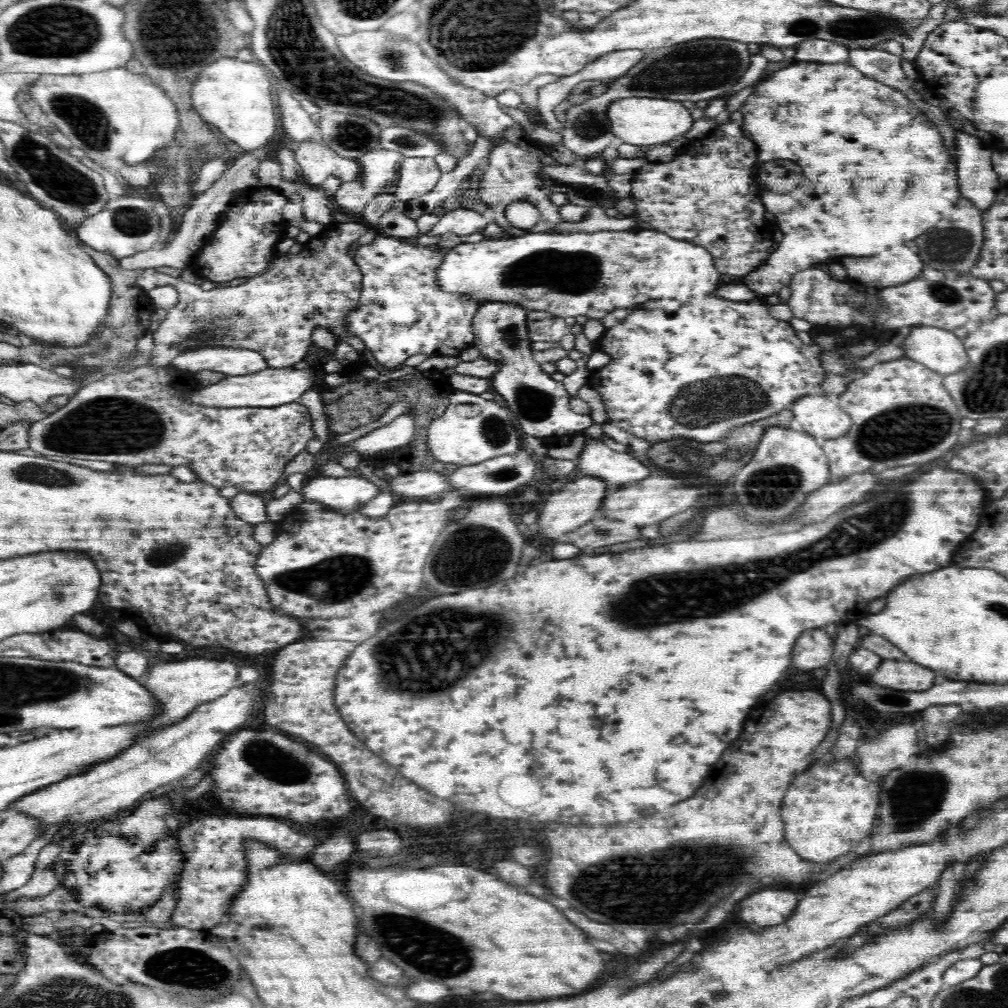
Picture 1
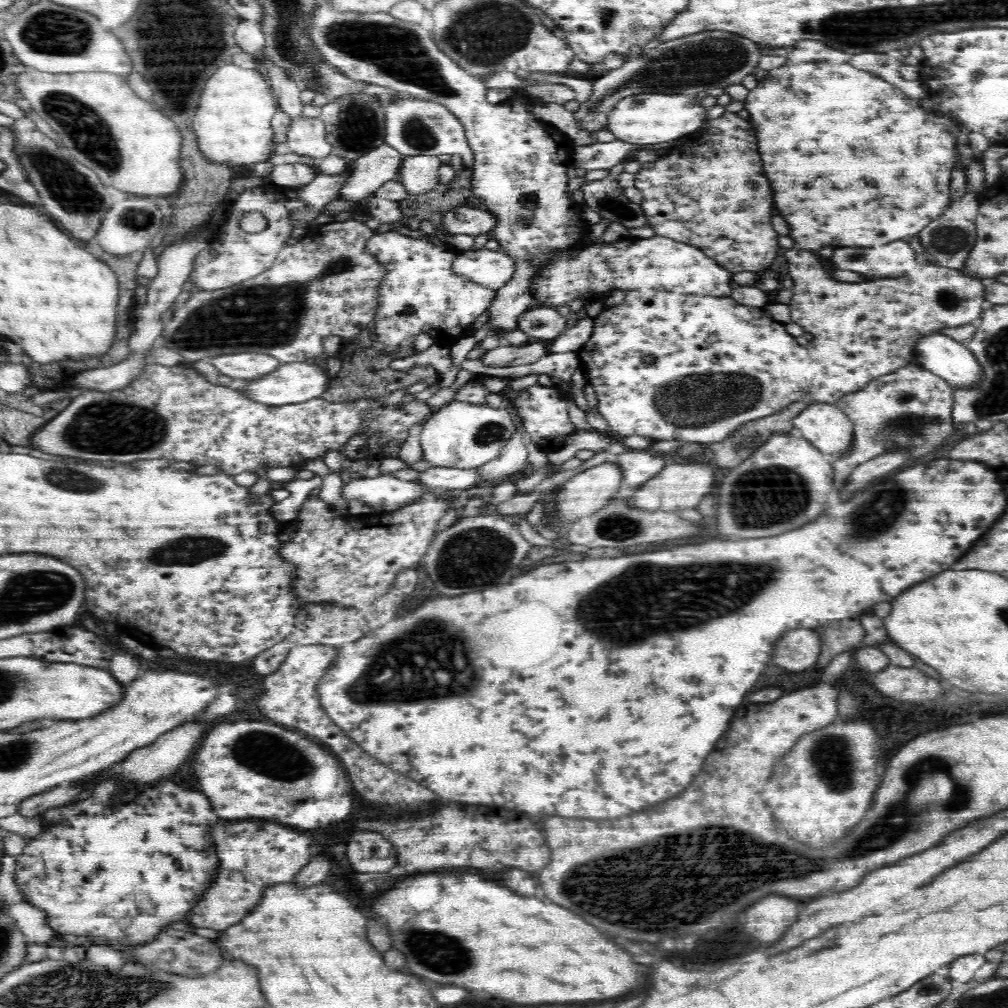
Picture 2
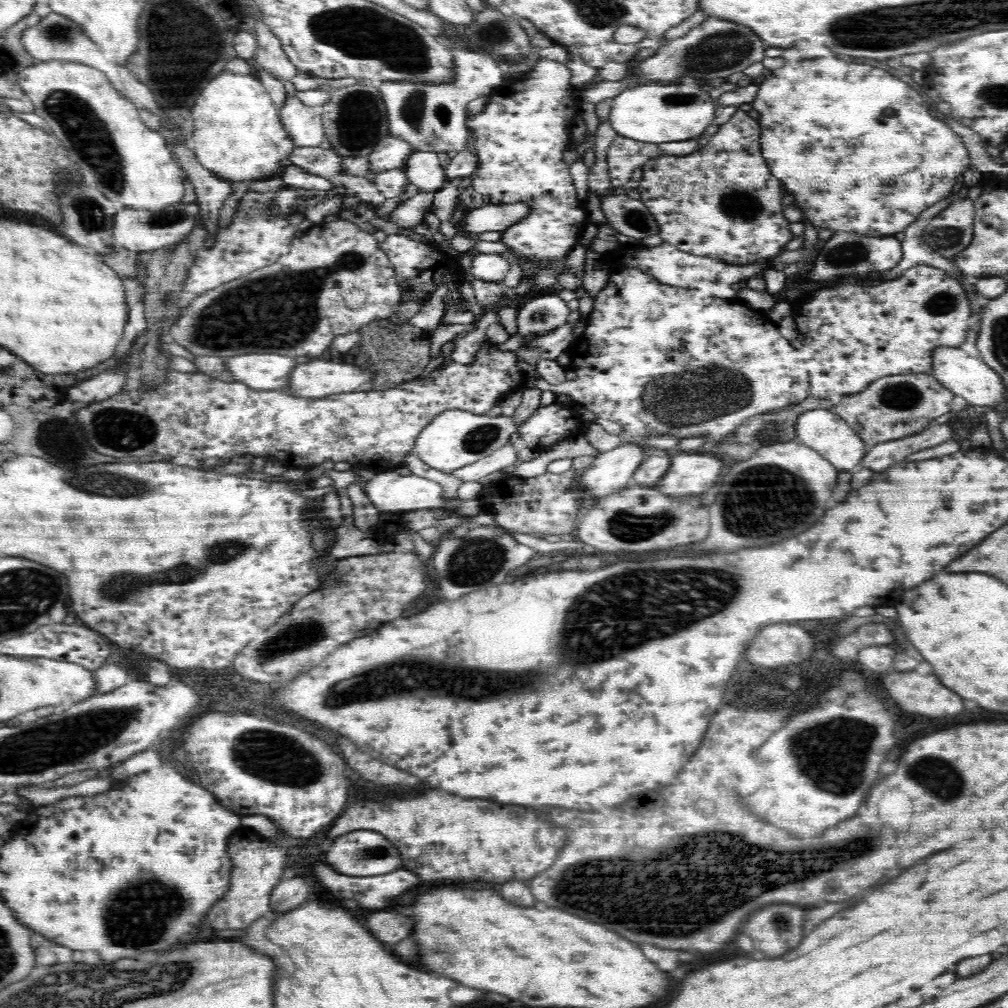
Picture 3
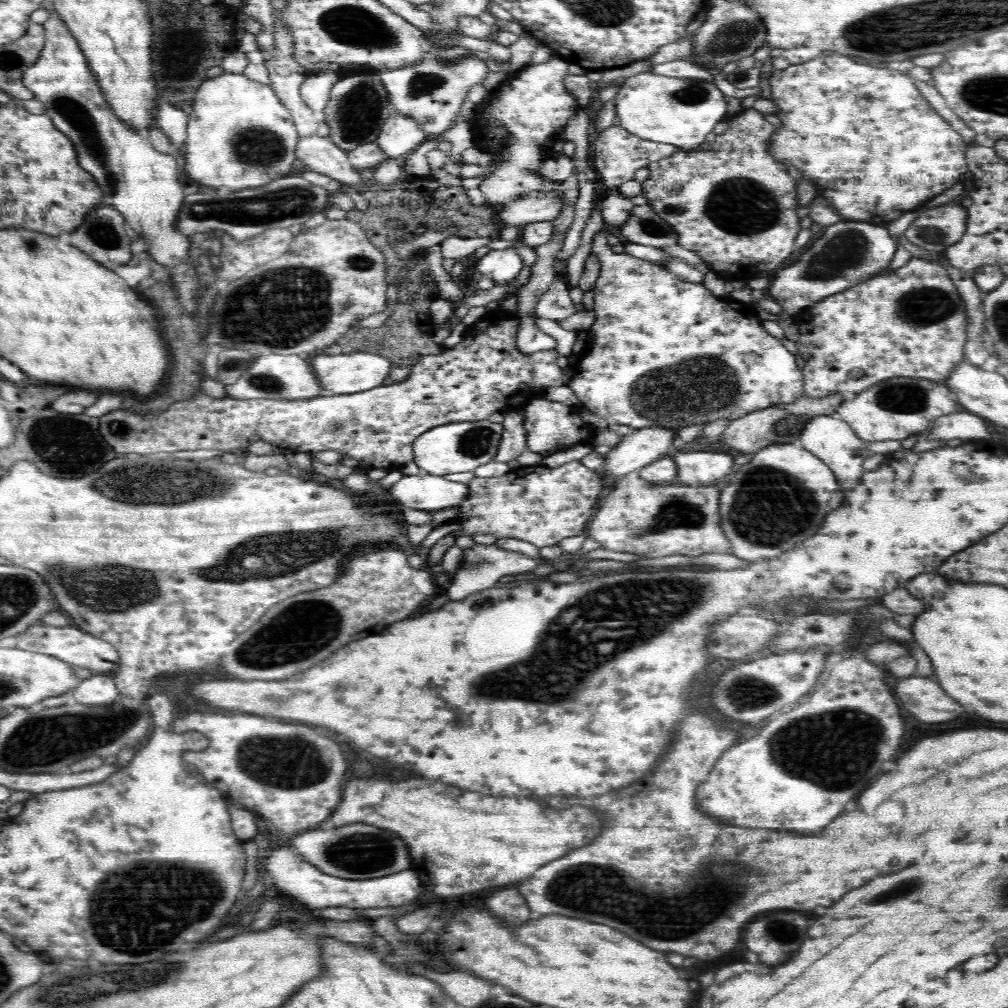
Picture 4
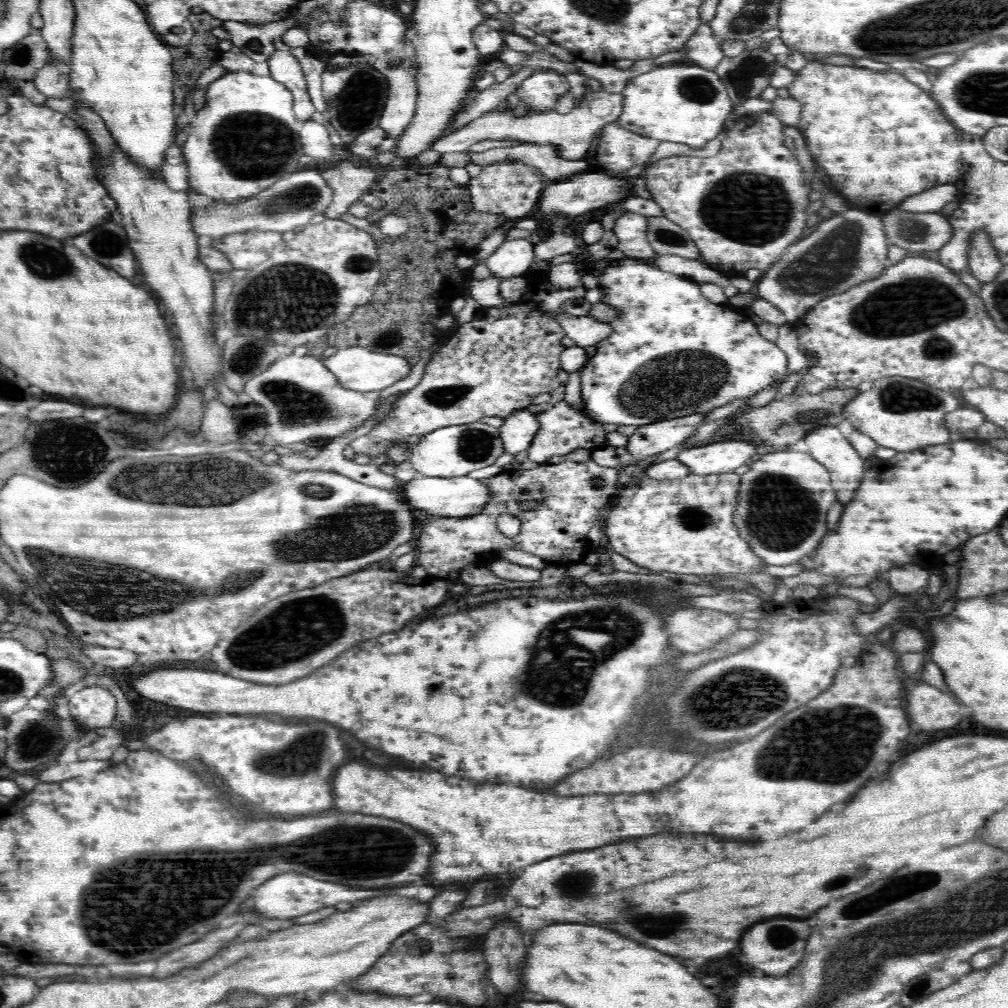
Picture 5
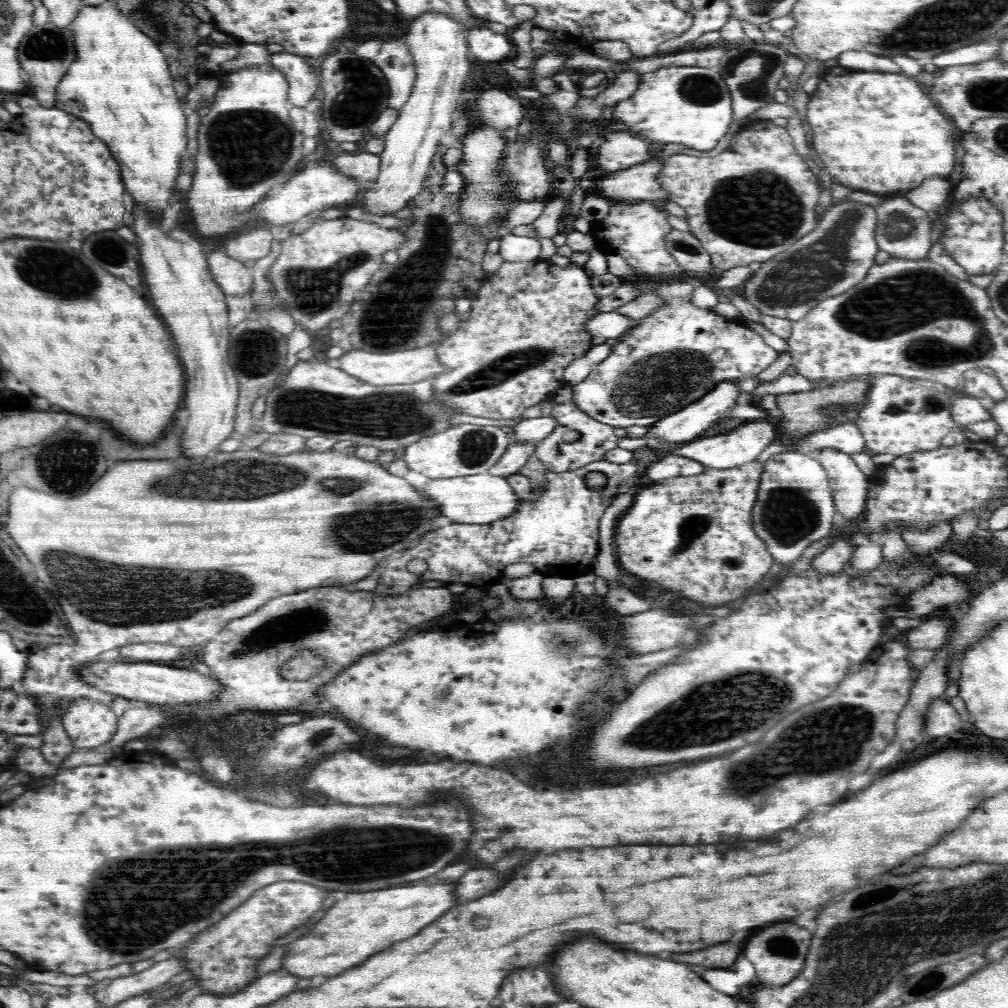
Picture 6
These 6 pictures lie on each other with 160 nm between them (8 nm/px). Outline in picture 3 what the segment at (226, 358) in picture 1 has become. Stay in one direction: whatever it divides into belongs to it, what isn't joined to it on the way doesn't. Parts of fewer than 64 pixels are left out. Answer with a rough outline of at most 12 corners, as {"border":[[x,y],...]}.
{"border":[[244,353],[225,361],[236,381],[287,390],[292,356]]}

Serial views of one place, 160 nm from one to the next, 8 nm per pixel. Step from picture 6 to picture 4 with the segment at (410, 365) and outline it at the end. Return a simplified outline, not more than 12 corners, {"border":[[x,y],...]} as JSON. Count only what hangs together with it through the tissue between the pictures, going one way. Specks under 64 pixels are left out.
{"border":[[382,355],[310,358],[320,396],[382,386],[391,362]]}

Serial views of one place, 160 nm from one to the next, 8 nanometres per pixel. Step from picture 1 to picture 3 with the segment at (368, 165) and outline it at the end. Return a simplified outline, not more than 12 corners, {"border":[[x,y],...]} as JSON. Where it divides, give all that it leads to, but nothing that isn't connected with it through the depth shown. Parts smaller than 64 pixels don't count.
{"border":[[386,136],[368,156],[372,179],[378,172],[404,168],[413,148]]}

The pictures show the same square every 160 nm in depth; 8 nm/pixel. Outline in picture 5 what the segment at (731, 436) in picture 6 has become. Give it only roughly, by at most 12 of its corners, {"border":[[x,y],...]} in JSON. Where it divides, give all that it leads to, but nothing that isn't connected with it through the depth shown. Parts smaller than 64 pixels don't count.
{"border":[[726,440],[678,454],[692,474],[750,464],[754,442]]}

